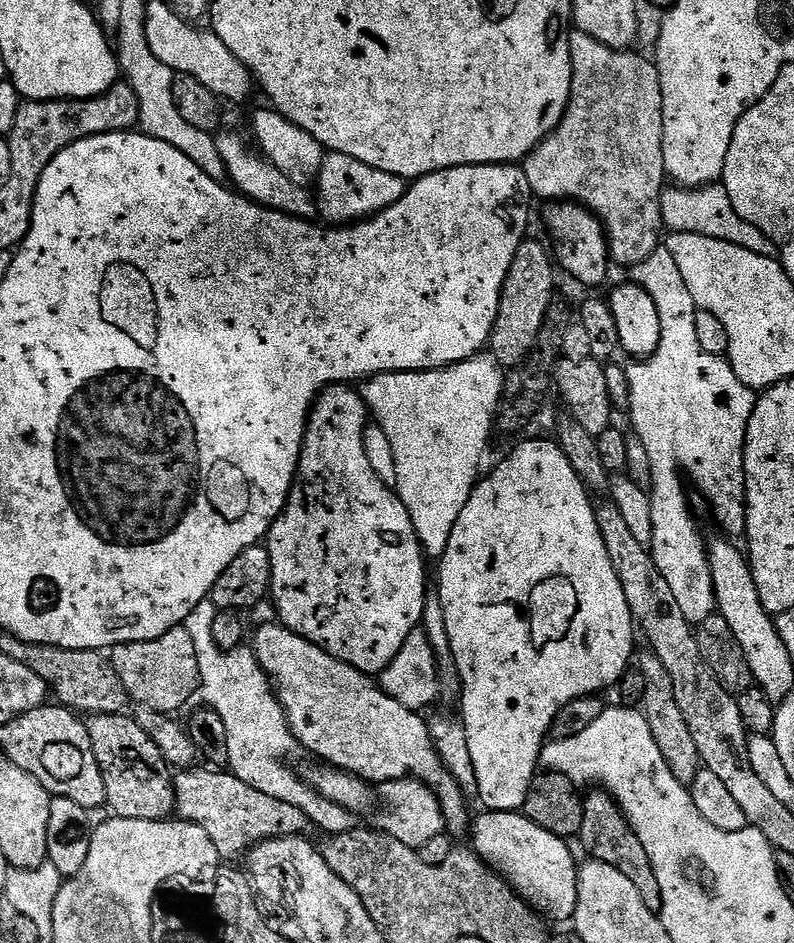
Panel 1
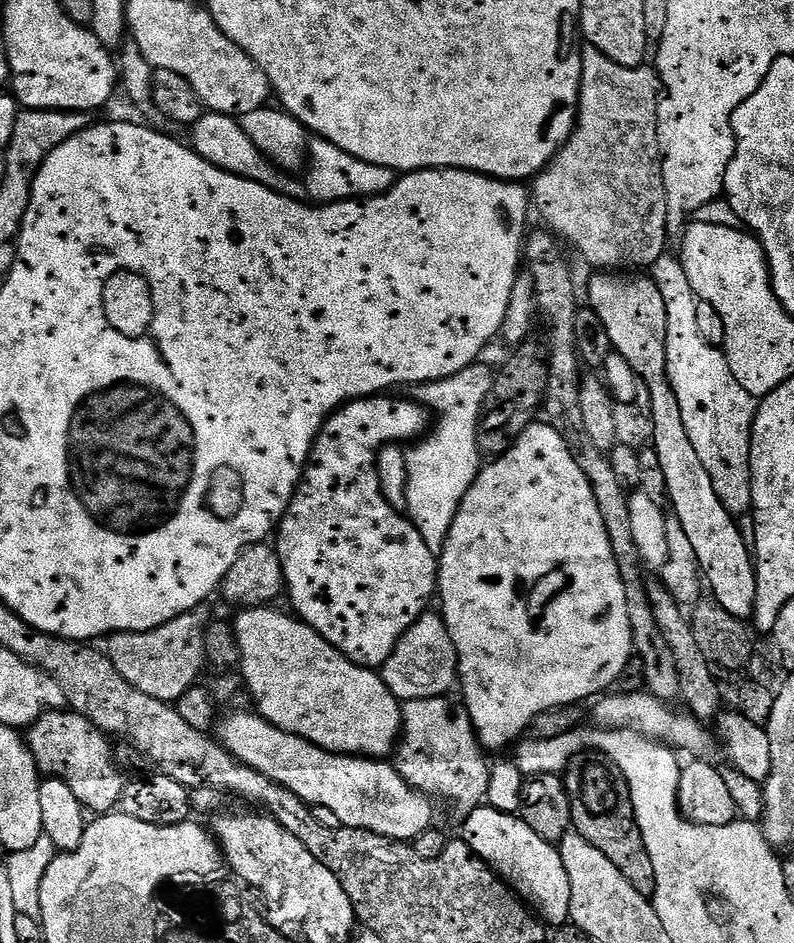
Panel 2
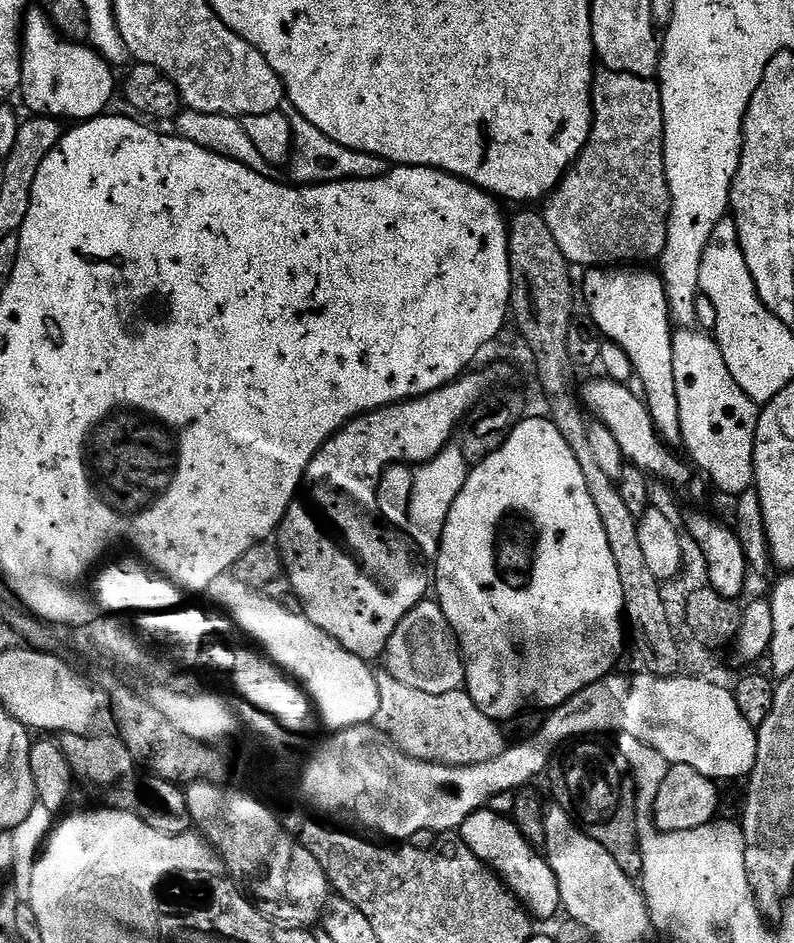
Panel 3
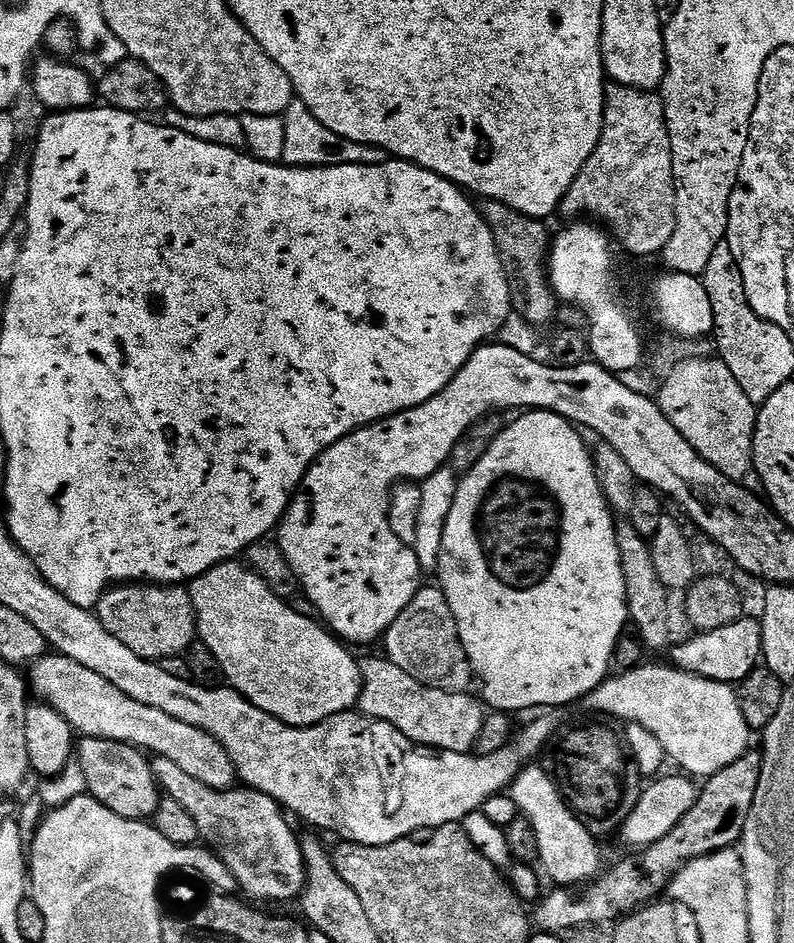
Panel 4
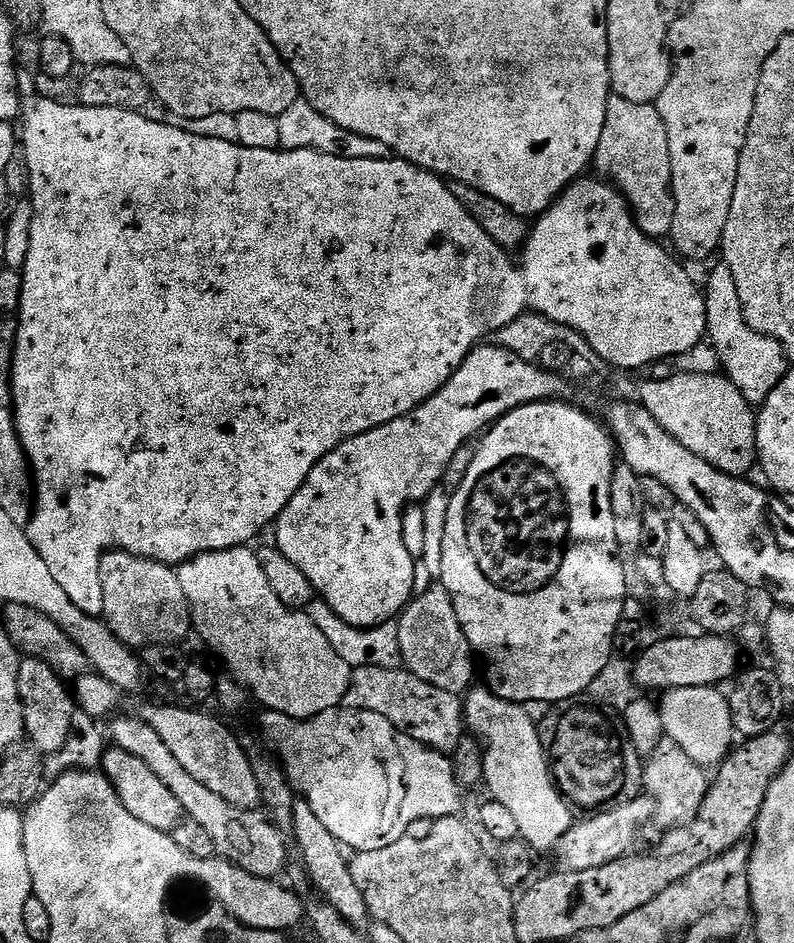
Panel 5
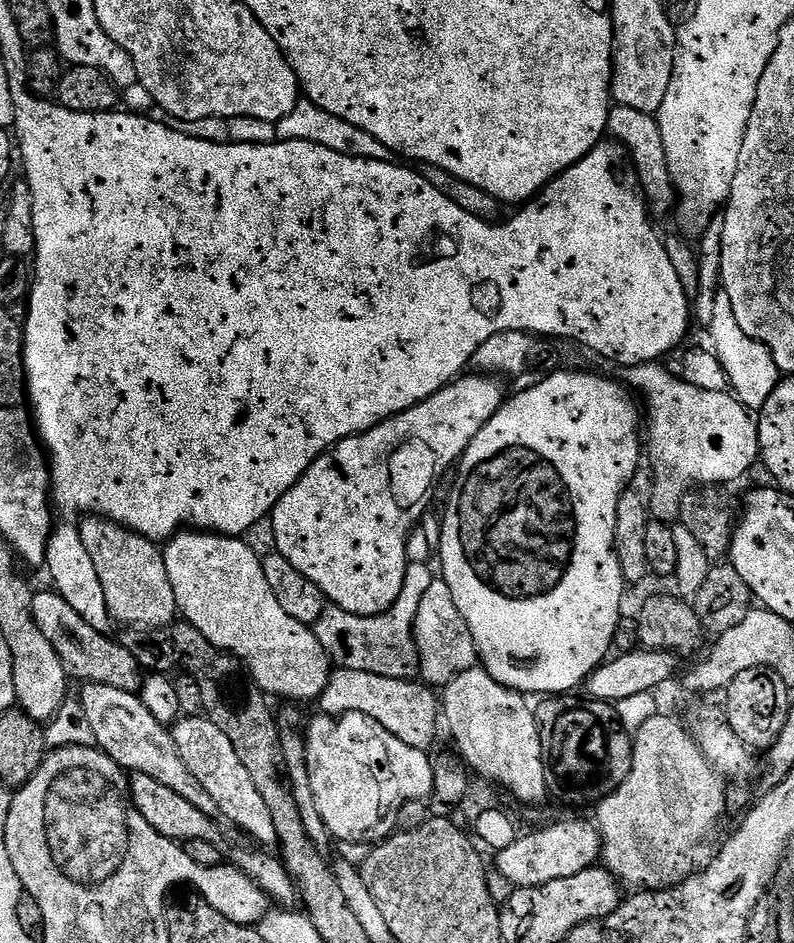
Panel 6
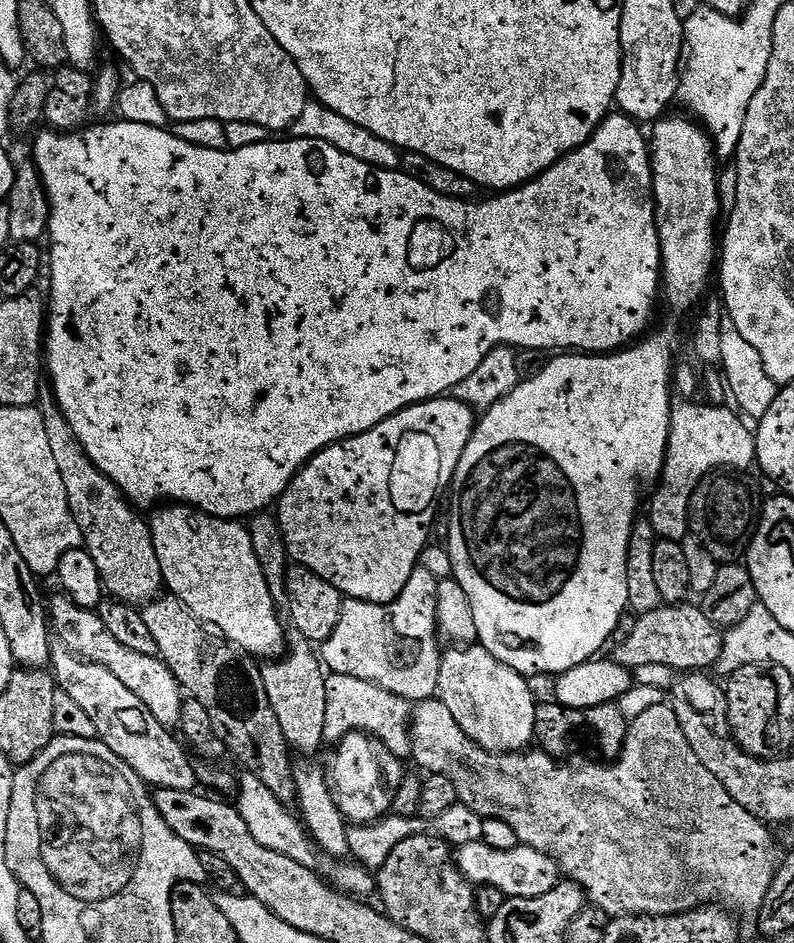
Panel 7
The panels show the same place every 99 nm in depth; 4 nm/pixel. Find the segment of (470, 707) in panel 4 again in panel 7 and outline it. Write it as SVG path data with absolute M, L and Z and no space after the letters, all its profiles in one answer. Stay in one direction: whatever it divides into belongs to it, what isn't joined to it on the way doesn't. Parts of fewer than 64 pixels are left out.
M329 675L326 679L326 728L324 739L328 742L339 742L346 734L351 732L366 732L369 736L380 741L387 751L401 758L411 757L412 734L410 721L414 711L413 705L404 700L398 694L392 694L390 690L382 690L382 686L374 686L374 682L366 682L362 678L350 678L349 676Z

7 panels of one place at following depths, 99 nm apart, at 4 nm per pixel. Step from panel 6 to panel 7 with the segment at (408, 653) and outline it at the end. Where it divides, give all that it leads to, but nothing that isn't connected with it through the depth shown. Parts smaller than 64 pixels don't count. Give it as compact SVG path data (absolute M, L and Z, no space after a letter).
M417 566L410 582L389 604L345 599L334 634L318 648L323 667L333 676L374 682L374 686L382 686L382 690L390 690L409 702L433 699L438 693L442 655L436 622L439 585L434 574Z

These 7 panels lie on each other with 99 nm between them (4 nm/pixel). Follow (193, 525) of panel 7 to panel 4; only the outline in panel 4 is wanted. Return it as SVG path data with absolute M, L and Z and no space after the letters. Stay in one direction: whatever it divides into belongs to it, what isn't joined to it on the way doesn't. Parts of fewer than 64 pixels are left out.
M229 562L214 566L210 570L206 570L206 574L202 574L196 580L191 581L190 591L194 602L194 610L196 611L196 631L199 643L206 645L210 650L210 654L214 654L214 658L218 658L220 672L222 676L228 679L225 681L230 687L236 692L241 692L254 706L258 706L258 710L262 710L266 714L278 718L284 724L289 724L295 728L309 728L315 724L321 724L326 718L330 718L334 714L351 712L359 705L360 691L364 685L360 673L360 660L357 657L352 657L347 652L349 649L323 623L317 622L313 618L302 618L302 614L294 611L287 599L272 593L270 586L266 586L266 582L262 582L260 575L253 572L247 563Z

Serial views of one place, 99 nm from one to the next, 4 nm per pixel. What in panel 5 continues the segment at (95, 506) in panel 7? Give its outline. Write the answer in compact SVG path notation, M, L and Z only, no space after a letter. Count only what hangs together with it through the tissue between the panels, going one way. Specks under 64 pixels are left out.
M131 550L105 552L98 573L102 582L102 619L123 644L139 650L155 644L179 645L193 631L192 612L173 565Z

